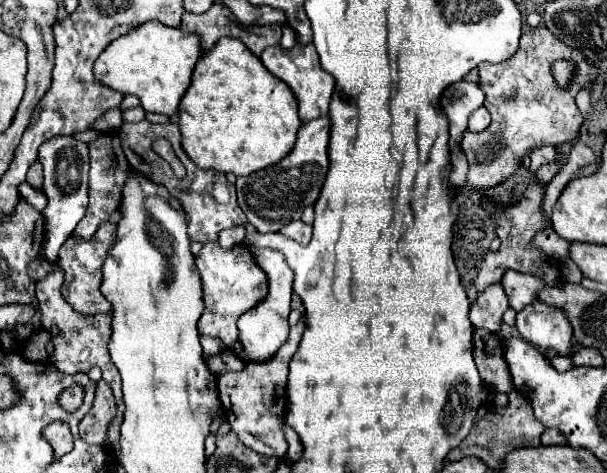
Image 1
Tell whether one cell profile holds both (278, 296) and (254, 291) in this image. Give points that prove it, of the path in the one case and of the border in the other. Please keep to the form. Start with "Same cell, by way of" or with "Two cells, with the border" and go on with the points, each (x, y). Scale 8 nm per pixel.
Two cells, with the border (238, 327), (237, 323), (240, 316), (249, 312), (256, 304), (259, 304), (269, 292), (266, 273), (258, 266), (257, 260), (254, 260), (253, 252)

